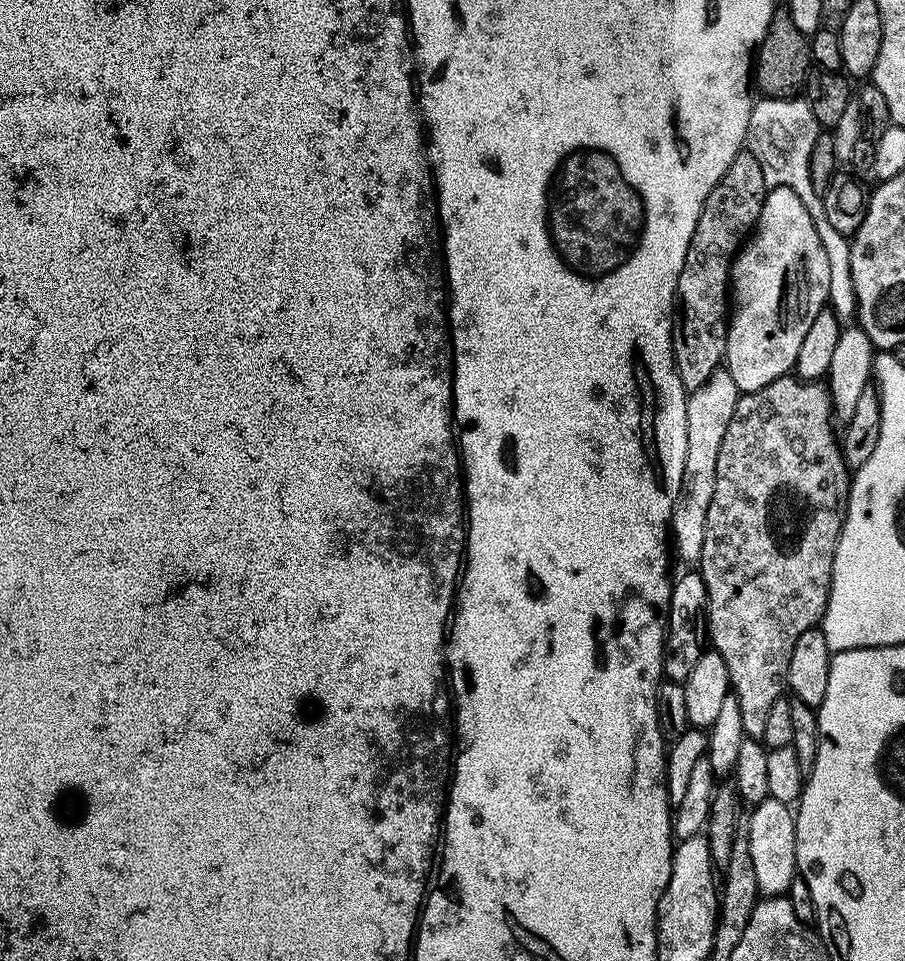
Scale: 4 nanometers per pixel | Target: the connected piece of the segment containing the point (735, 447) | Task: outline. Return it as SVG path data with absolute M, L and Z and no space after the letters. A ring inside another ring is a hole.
M789 374L762 386L762 390L741 395L734 410L734 418L730 418L730 426L726 426L726 438L722 438L722 446L718 449L714 498L710 498L710 510L706 510L706 538L702 538L698 571L706 582L708 595L708 638L711 647L718 654L722 654L722 662L726 662L728 667L730 692L736 697L738 710L742 713L745 737L759 738L764 733L770 709L774 707L774 702L778 702L785 695L790 654L794 654L794 646L799 636L806 634L806 630L817 627L823 621L832 589L834 554L844 525L844 507L848 503L849 487L850 469L844 460L843 452L840 451L838 432L834 427L832 396L823 383L805 382Z

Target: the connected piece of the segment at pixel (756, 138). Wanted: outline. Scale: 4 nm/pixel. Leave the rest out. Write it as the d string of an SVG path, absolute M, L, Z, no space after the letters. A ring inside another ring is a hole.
M764 96L752 105L746 142L749 149L761 159L762 174L765 175L768 188L770 190L773 188L792 189L798 198L802 199L818 233L818 240L826 251L827 262L834 271L835 279L848 282L852 279L850 274L851 243L846 236L839 234L838 230L830 225L823 195L814 190L810 181L810 153L821 131L822 127L816 120L807 99L792 97L784 100ZM831 243L836 244L836 248Z

